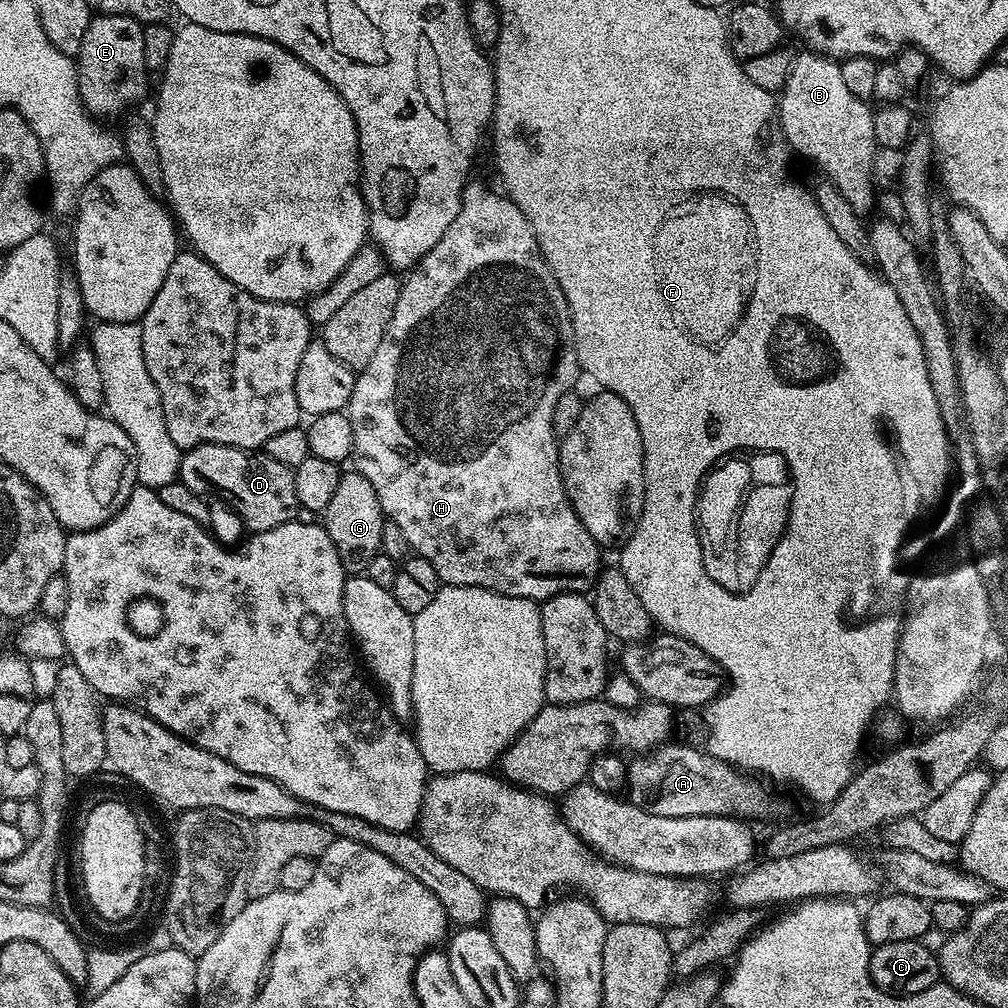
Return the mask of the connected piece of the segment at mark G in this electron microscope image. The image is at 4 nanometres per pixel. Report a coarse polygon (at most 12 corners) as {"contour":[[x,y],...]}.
{"contour":[[345,471],[322,513],[345,573],[381,555],[382,502]]}

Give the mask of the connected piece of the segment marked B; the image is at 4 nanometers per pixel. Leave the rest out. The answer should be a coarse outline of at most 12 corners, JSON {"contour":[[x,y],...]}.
{"contour":[[804,50],[778,96],[793,153],[872,208],[873,109]]}

